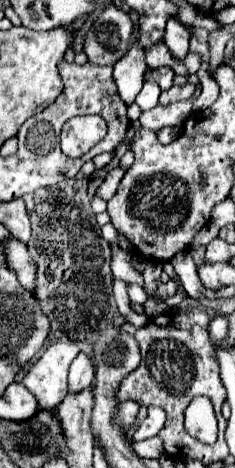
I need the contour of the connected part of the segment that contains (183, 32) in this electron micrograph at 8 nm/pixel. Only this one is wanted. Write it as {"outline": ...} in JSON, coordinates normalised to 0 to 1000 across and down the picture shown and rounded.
{"outline":[[[757,38],[715,43],[715,51],[706,51],[706,73],[698,73],[698,90],[715,94],[723,111],[732,111],[749,124],[783,124],[783,120],[800,115],[800,85],[809,85],[800,60],[791,60]]]}

